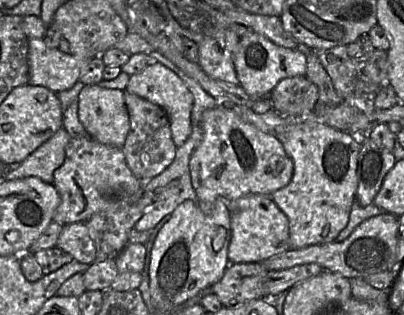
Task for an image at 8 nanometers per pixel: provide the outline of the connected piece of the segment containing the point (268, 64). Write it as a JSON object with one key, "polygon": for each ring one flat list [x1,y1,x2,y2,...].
{"polygon":[[261,35,241,36,234,66,240,85,253,98,266,98,282,79,305,76,307,71,305,54,278,46]]}

